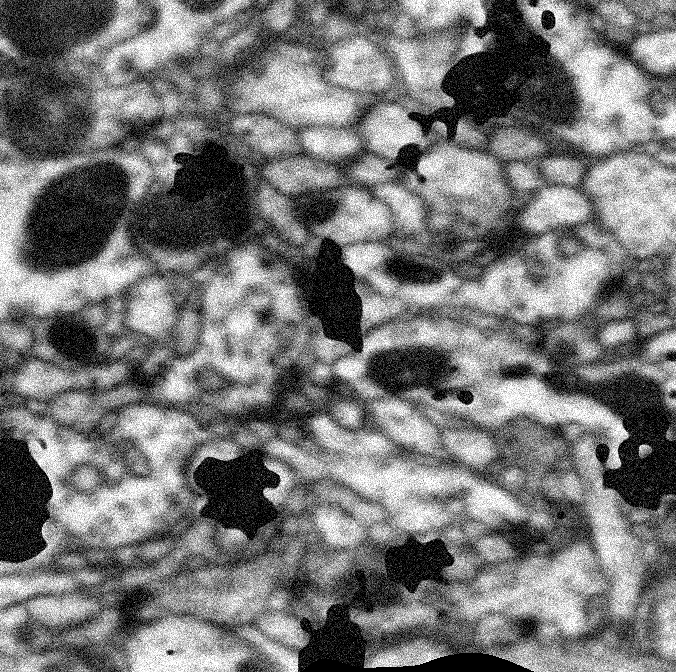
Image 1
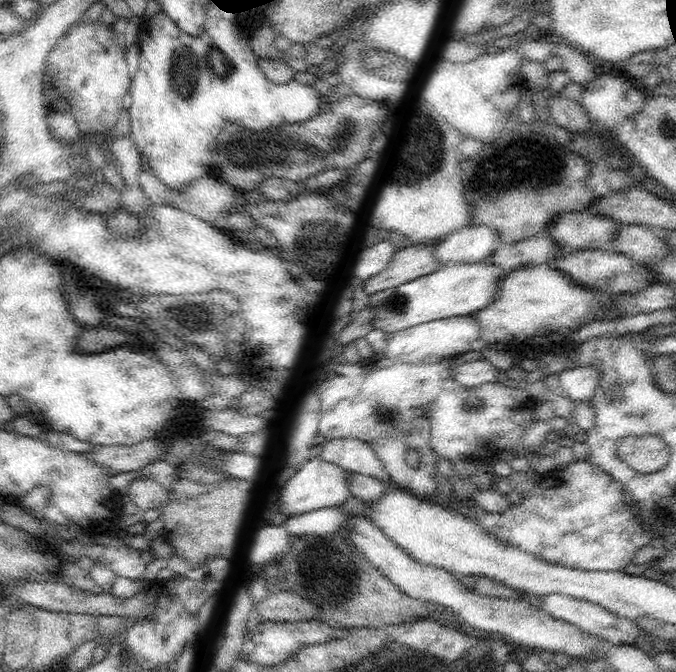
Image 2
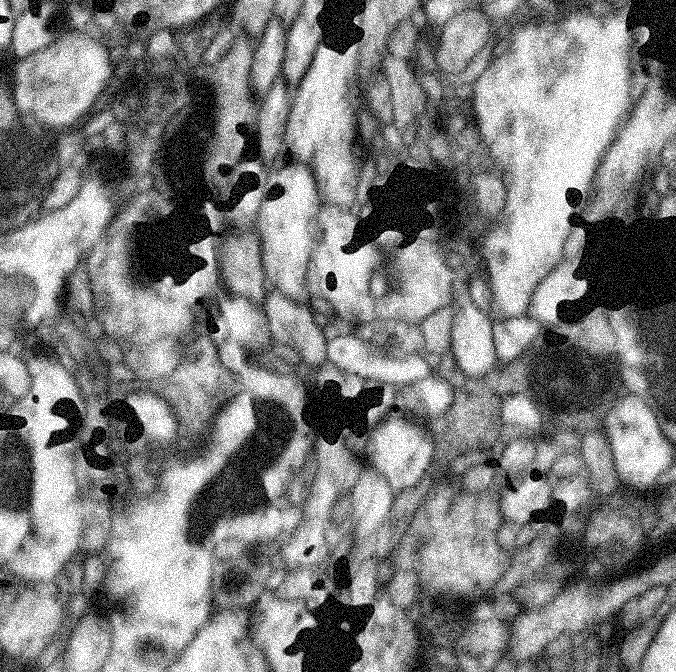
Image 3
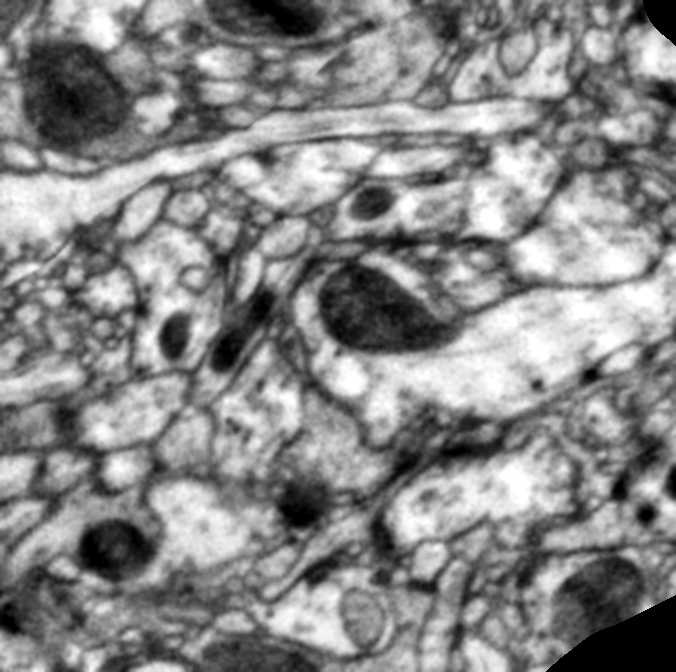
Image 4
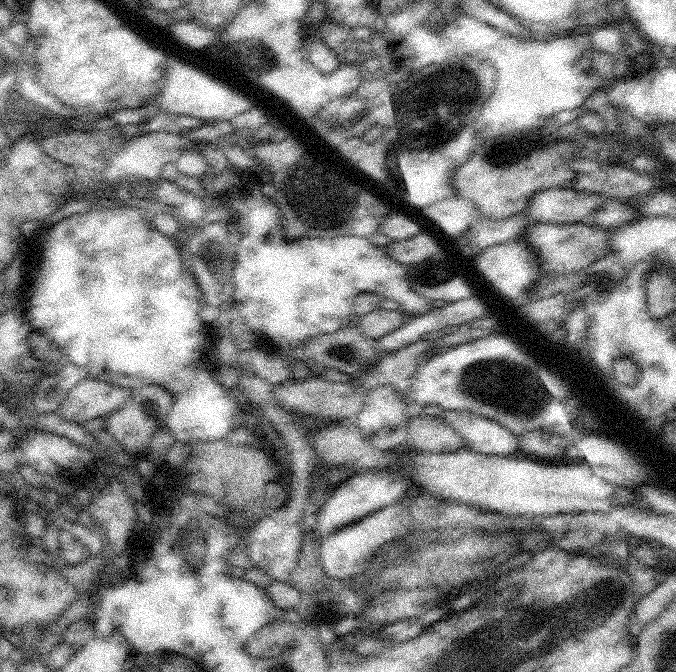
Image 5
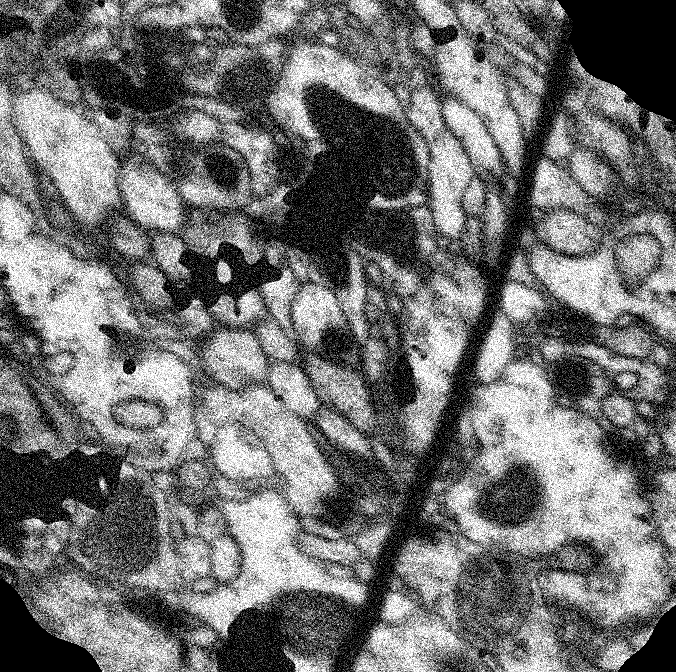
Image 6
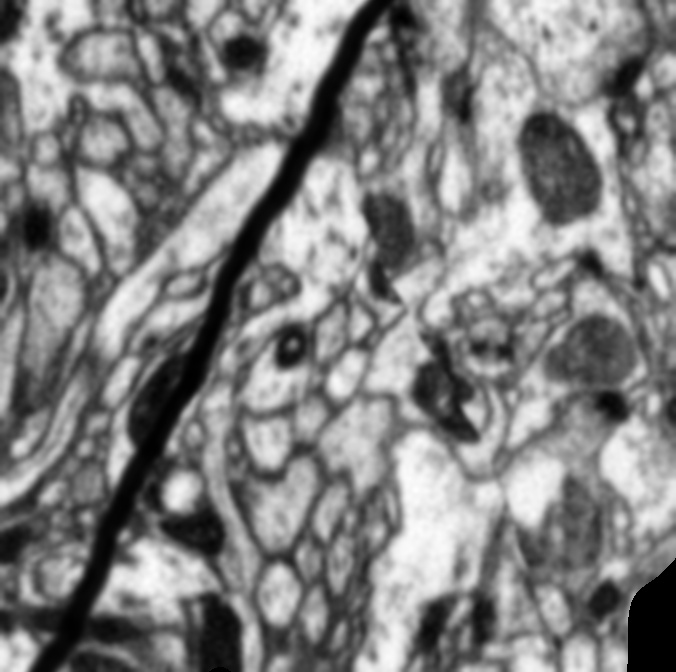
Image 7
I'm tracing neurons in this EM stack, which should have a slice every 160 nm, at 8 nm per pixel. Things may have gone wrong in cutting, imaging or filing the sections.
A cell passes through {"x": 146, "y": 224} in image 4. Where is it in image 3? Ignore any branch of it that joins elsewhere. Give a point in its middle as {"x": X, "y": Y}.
{"x": 473, "y": 349}

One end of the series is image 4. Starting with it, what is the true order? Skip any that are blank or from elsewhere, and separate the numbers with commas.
4, 3, 2, 5, 7, 6, 1

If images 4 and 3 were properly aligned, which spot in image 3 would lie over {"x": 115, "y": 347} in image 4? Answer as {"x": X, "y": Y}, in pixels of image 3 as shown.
{"x": 358, "y": 187}

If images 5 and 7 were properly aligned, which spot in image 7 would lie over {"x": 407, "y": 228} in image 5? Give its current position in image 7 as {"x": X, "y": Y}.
{"x": 346, "y": 342}

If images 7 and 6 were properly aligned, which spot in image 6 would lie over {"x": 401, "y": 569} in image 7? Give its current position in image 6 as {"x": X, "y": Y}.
{"x": 86, "y": 321}

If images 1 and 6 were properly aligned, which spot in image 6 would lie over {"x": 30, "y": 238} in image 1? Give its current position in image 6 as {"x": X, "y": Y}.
{"x": 565, "y": 490}

